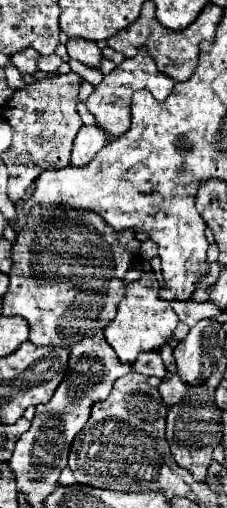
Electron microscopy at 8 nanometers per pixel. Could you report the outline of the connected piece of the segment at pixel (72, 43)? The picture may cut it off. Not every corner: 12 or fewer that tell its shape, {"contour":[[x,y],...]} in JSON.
{"contour":[[70,39],[70,59],[98,69],[102,51],[94,41]]}

